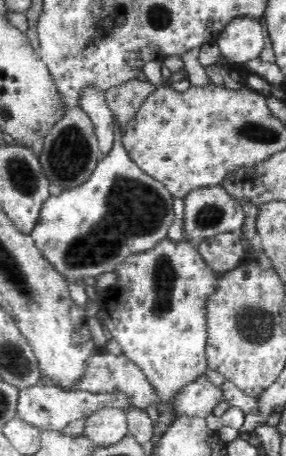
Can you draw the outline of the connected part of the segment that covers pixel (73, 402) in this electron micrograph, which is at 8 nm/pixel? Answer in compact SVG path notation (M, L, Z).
M39 383L37 387L19 391L16 418L36 426L41 431L64 431L70 422L83 417L88 418L97 410L104 408L120 408L126 411L134 407L128 396L122 392L94 394L86 389L67 392L56 386L44 386Z

